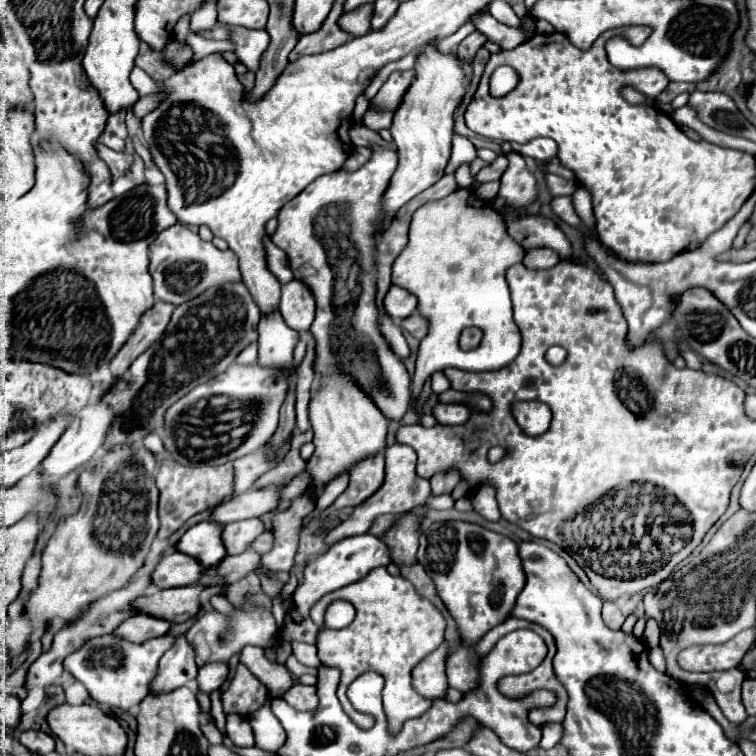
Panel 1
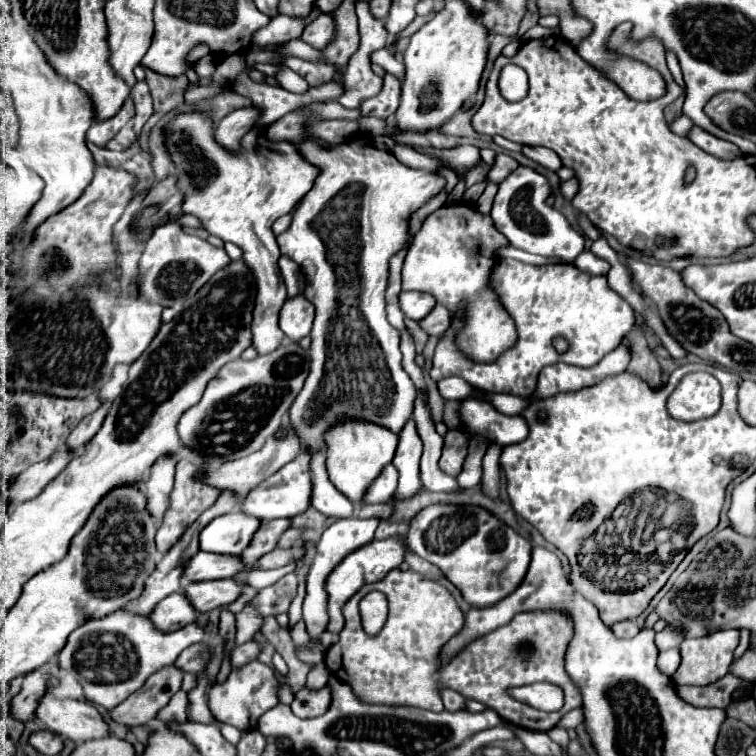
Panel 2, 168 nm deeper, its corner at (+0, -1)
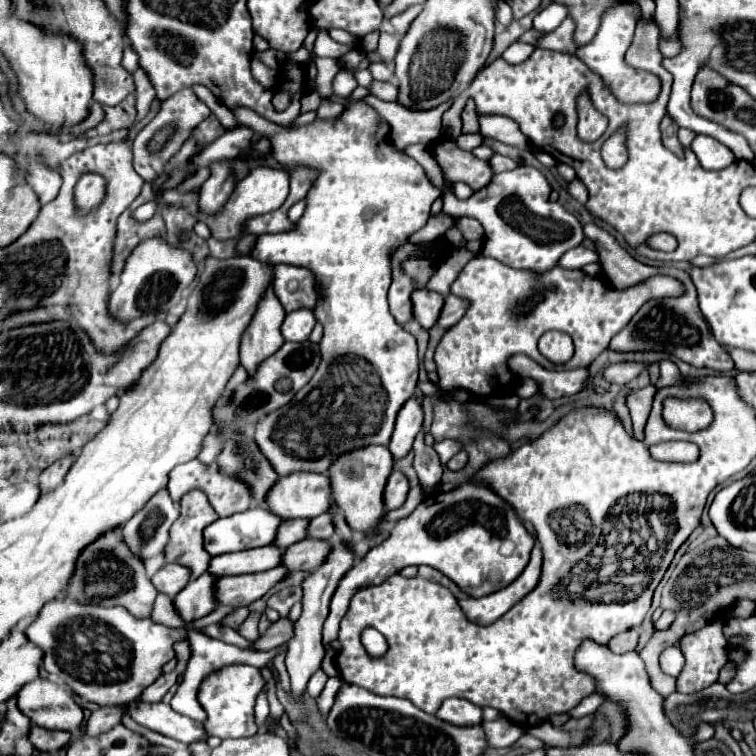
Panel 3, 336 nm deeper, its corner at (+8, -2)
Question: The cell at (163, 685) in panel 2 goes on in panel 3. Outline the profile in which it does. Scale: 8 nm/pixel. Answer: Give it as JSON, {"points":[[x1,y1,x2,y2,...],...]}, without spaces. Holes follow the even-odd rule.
{"points":[[105,706,105,708,99,708,95,710,91,716,89,716,89,722,85,726,85,734,87,736,99,736,103,732,109,732,113,726,121,724,121,718,127,708,125,706]]}

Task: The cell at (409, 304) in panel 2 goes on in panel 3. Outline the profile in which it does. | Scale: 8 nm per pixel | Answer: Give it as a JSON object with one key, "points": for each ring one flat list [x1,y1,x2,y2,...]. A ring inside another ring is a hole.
{"points":[[427,288,415,290,413,292,413,312,415,312,415,320,425,328,433,328,439,320,441,308,443,308,445,298,437,292,431,292]]}

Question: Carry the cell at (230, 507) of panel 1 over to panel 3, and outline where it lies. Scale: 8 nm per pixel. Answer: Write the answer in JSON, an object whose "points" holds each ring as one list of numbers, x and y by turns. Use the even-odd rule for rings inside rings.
{"points":[[297,472,273,486,267,494,267,506,283,520,289,518,315,518,329,512,331,500,331,480,327,474]]}

